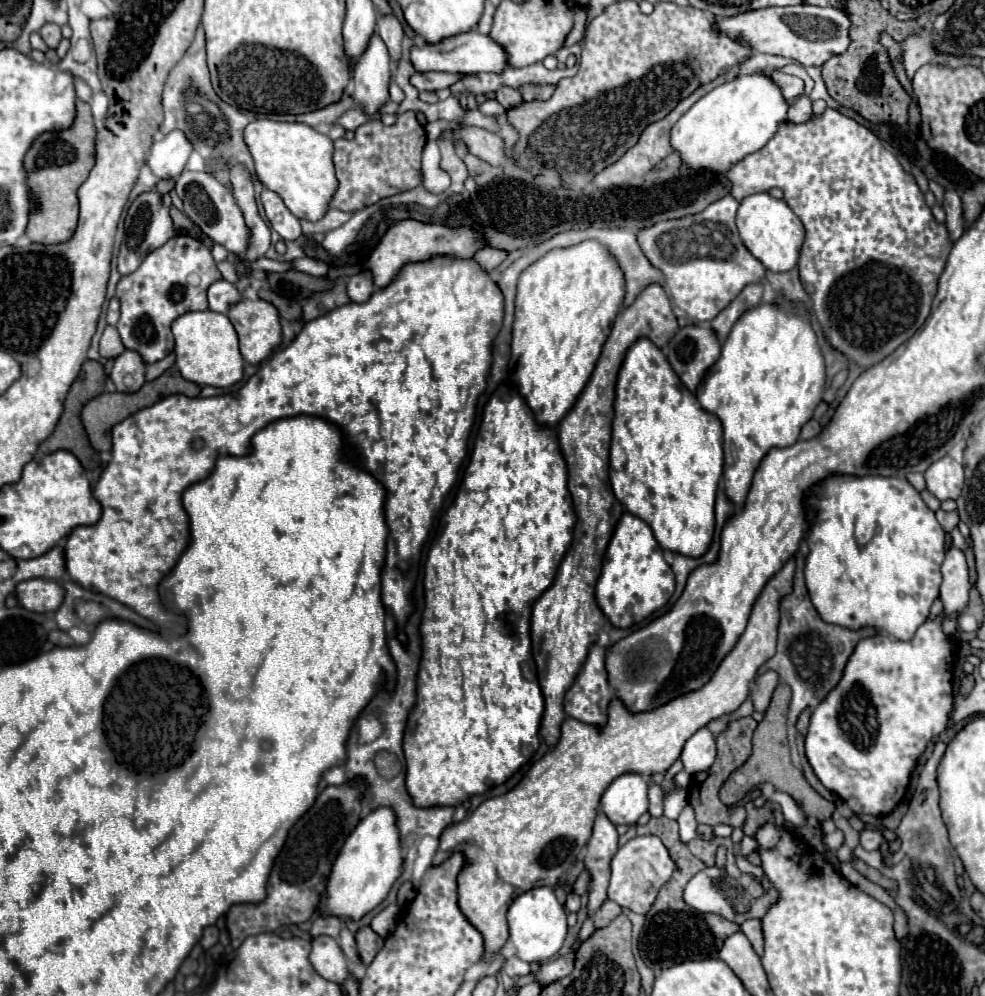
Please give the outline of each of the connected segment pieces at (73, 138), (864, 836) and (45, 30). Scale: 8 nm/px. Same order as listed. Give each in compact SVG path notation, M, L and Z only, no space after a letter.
M82 100L76 102L76 110L78 110L76 120L68 130L42 134L26 154L24 166L28 172L28 186L32 198L38 200L38 210L30 216L30 224L26 230L26 236L32 242L40 242L40 244L68 242L68 238L72 238L76 230L78 210L80 210L76 190L88 178L94 166L94 152L96 152L94 150L96 126L92 132L92 110Z
M866 828L866 830L860 832L860 844L866 850L878 850L882 846L882 842L884 842L882 834L878 830L874 830L874 828Z
M44 24L40 28L40 36L48 44L48 48L56 48L58 42L62 40L62 32L60 32L60 26L58 24Z

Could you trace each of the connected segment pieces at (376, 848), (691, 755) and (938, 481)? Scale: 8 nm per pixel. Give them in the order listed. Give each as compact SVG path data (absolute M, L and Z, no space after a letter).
M378 806L364 816L346 838L326 882L326 906L322 906L320 912L360 920L388 896L392 884L402 874L402 864L404 858L400 832L396 830L396 812L390 806Z
M708 726L700 728L692 738L688 738L688 742L682 748L682 762L684 762L684 770L688 774L696 774L702 770L708 770L708 766L712 766L714 758L716 758L716 740L712 736L712 732L708 730Z
M944 456L936 460L926 472L926 484L928 490L938 498L938 500L948 500L948 498L958 498L964 486L964 470L962 464L956 462L950 456Z

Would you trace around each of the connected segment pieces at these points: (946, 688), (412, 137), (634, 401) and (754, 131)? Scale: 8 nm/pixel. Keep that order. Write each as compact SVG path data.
M942 614L926 618L908 642L892 640L886 632L862 638L848 658L840 682L810 716L810 726L804 738L806 758L820 782L828 790L836 792L856 814L890 814L904 798L910 772L916 760L924 754L926 744L944 732L948 724L954 704L952 674L956 642L944 634L942 620Z
M404 112L396 124L384 126L378 118L370 118L356 130L352 140L334 140L334 166L338 176L338 190L332 208L344 212L358 212L378 200L416 188L422 182L420 158L424 148L424 128L418 124L414 112Z
M688 324L672 336L666 346L668 358L654 342L638 338L628 348L616 380L614 418L620 418L620 450L610 450L612 490L628 512L652 528L664 550L692 558L702 556L710 546L716 488L724 464L720 420L704 410L692 392L704 370L720 356L720 346L716 332L698 324Z
M742 74L722 86L716 86L706 96L702 96L672 128L672 146L680 152L688 168L710 168L714 172L728 172L728 168L740 162L744 156L758 152L778 130L780 122L786 120L788 102L782 96L780 86L764 74Z

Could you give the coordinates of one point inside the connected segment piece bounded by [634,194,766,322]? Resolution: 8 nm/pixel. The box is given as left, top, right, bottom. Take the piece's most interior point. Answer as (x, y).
(705, 264)

